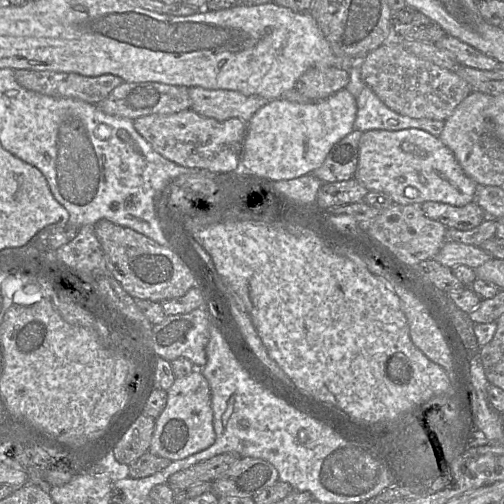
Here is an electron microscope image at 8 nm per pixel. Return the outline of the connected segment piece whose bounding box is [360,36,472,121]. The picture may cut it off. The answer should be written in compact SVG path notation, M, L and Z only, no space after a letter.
M392 36L390 41L385 42L384 44L382 44L381 46L379 46L372 52L370 52L368 55L366 55L363 58L363 60L360 60L360 71L361 71L362 80L364 81L366 86L370 87L374 91L374 93L379 97L379 99L386 106L388 106L391 110L393 110L401 115L408 116L410 118L416 118L416 119L425 118L425 119L431 119L431 120L445 121L453 113L454 109L472 92L469 84L465 80L463 80L461 77L459 77L457 75L457 73L455 73L454 71L445 69L445 68L441 68L441 67L433 64L430 61L421 59L421 58L413 55L412 53L409 53L400 44L400 41L399 41L400 39L401 38L399 38L399 37Z

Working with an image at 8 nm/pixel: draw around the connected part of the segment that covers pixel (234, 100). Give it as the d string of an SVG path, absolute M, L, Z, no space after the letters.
M188 87L188 93L193 111L218 121L239 118L248 123L251 117L268 102L260 96L246 96L233 90Z

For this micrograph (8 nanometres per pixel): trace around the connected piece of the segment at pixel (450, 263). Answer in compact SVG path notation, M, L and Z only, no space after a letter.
M444 242L439 252L432 259L452 269L458 265L477 268L490 258L490 254L479 246Z

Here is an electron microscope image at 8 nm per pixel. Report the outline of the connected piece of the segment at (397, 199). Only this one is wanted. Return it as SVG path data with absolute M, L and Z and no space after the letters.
M417 128L363 132L354 178L369 191L387 193L395 204L403 205L435 201L464 206L475 200L478 186L465 174L453 152L439 137Z

